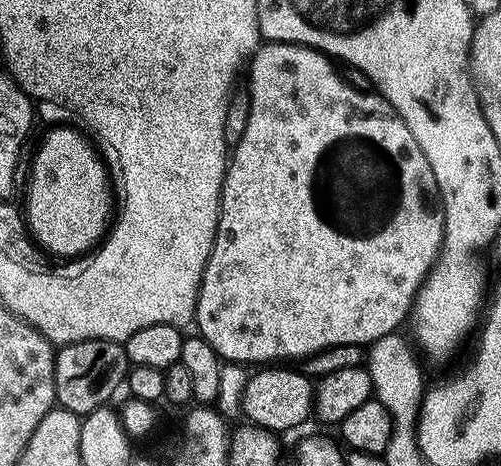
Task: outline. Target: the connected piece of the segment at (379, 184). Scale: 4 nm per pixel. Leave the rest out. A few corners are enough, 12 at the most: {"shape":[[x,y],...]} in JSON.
{"shape":[[260,45],[193,315],[224,363],[408,321],[443,203],[390,99]]}

